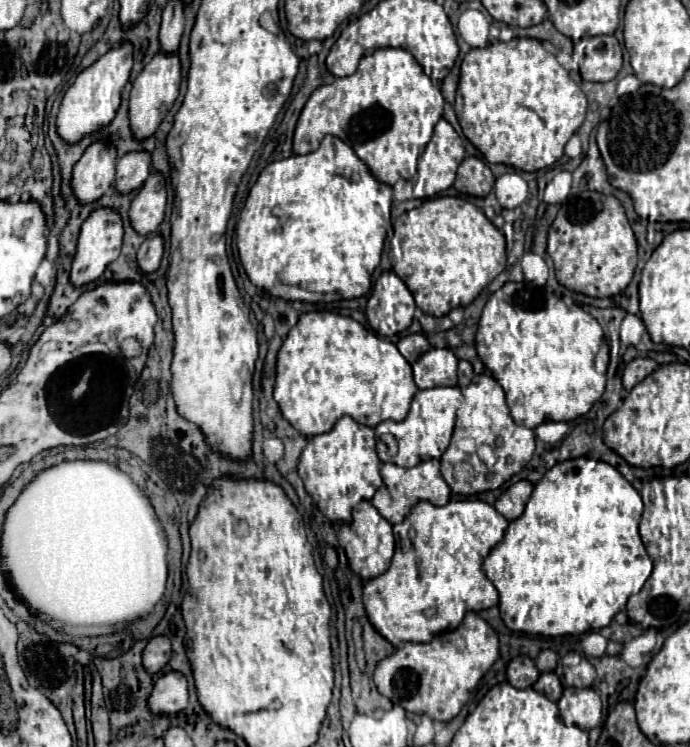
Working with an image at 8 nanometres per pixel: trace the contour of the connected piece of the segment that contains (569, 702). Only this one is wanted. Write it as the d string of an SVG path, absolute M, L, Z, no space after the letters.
M565 688L559 712L565 724L581 730L591 730L601 720L601 698L593 688Z

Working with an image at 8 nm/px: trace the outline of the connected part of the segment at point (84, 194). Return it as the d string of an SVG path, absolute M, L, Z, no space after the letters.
M95 142L85 150L71 176L73 196L81 206L97 202L113 186L115 162L117 154L111 144Z

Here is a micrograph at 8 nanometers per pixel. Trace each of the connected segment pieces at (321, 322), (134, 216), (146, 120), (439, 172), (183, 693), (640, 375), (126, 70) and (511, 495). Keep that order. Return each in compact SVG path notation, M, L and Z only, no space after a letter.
M307 312L287 334L277 354L275 400L285 420L303 436L329 432L341 416L351 416L359 424L375 428L383 420L403 420L409 412L411 400L417 392L409 362L399 354L393 342L375 336L365 326L349 316L335 312Z
M151 174L129 208L129 220L133 230L141 236L149 236L157 232L159 224L165 218L165 204L167 204L167 190L165 180L159 174Z
M157 54L145 68L143 72L135 78L133 88L131 88L131 98L129 98L129 124L131 124L131 134L135 140L145 140L155 134L171 106L175 104L179 96L179 84L181 84L181 64L177 56L165 56Z
M439 120L431 142L419 156L417 174L413 178L415 198L433 198L455 182L455 172L465 158L459 134L447 120Z
M169 672L157 678L153 692L149 696L149 708L157 716L175 716L187 706L187 680L179 672Z
M635 358L627 364L625 372L623 372L623 388L631 390L635 384L639 384L645 376L649 376L659 364L651 358Z
M125 42L117 50L109 50L105 56L101 56L95 64L91 64L77 76L77 80L65 92L57 112L57 120L55 120L57 134L61 136L63 142L79 144L85 136L95 134L113 122L117 108L121 104L121 92L131 74L131 66L133 66L131 52L133 52L133 46Z
M521 480L513 486L509 486L495 502L495 508L499 514L503 514L507 520L515 520L523 514L525 510L525 504L531 496L531 490L533 490L533 484L527 482L527 480Z

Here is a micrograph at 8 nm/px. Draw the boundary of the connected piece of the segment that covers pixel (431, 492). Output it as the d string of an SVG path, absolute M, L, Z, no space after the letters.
M427 460L427 462L421 462L413 468L401 468L397 464L383 464L381 478L383 478L383 486L375 492L371 504L391 524L403 522L403 518L409 514L411 506L415 506L421 500L427 500L435 506L445 506L449 502L451 490L439 472L439 460Z

